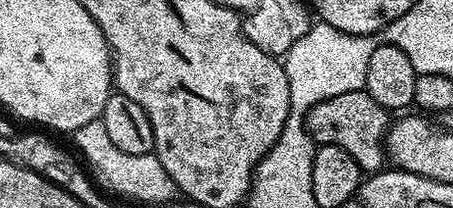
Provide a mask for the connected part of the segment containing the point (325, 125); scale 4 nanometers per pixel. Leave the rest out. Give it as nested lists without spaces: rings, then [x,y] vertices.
[[[366,90],[350,91],[349,93],[341,93],[337,97],[329,97],[317,105],[313,105],[311,110],[308,111],[305,120],[305,130],[312,140],[316,139],[316,141],[314,140],[316,144],[345,149],[345,153],[349,153],[349,157],[353,157],[353,161],[357,161],[359,170],[363,173],[374,173],[384,170],[385,140],[388,126],[389,112],[381,105],[377,105],[377,101],[373,101],[373,97],[369,97]]]

